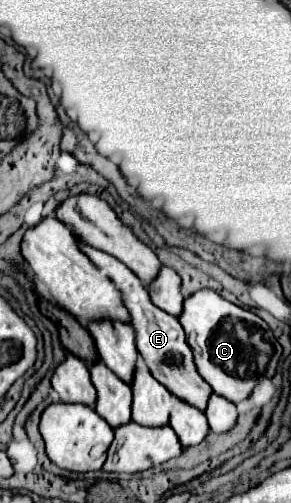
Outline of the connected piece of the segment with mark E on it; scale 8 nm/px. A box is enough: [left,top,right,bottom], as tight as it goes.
[84,246,214,412]

